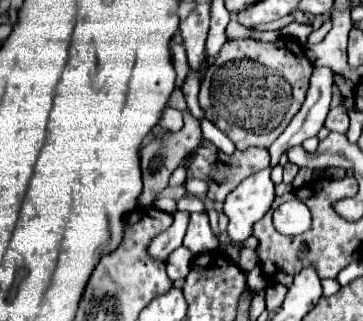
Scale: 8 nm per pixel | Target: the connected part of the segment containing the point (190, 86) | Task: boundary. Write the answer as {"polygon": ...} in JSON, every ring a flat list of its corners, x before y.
{"polygon":[[189,71,189,77,183,85,183,95,185,95,185,101,187,101,187,107,191,111,191,115,195,115,195,119,203,119,205,115,199,111,199,103,197,103,197,93,199,93,199,73,195,71]]}

